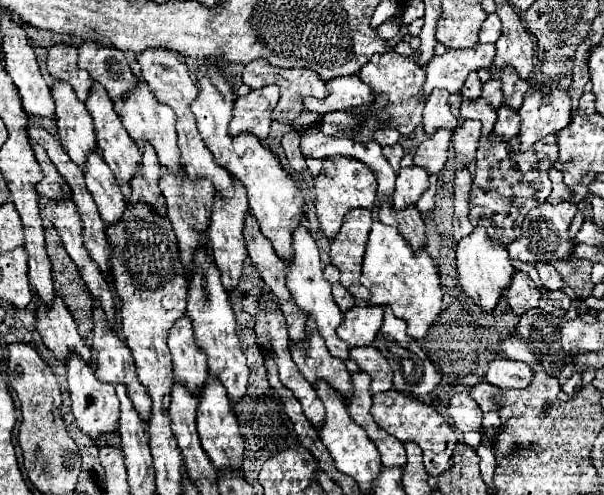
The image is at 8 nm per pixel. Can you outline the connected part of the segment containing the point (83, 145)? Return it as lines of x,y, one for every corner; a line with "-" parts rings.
53,79
51,97
55,101
59,141
73,163
83,167
91,149
97,147
93,135
93,119
85,105
77,99
73,87
61,79

